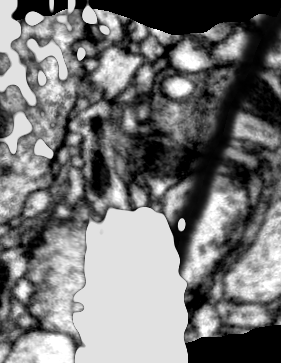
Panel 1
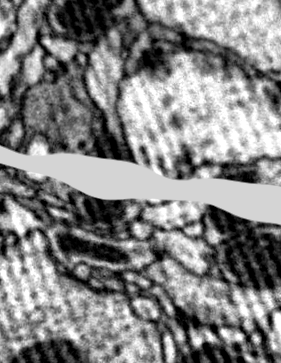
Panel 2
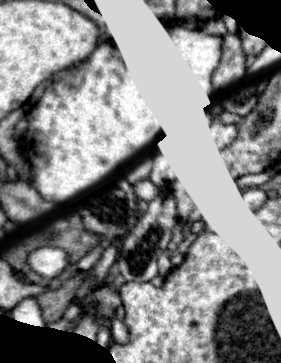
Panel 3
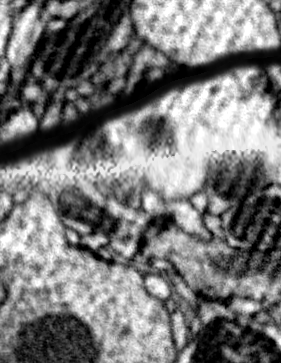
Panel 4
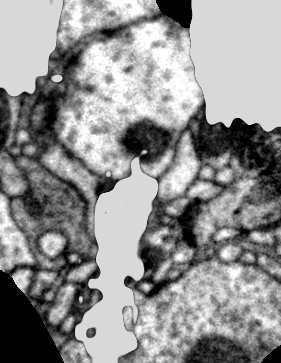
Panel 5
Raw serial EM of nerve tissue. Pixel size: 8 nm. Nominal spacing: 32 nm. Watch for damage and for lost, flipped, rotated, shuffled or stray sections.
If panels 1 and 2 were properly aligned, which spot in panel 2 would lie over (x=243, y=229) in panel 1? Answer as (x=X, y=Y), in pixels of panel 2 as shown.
(x=210, y=57)

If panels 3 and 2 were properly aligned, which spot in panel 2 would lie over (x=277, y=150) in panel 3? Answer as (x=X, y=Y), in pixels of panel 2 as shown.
(x=206, y=320)

